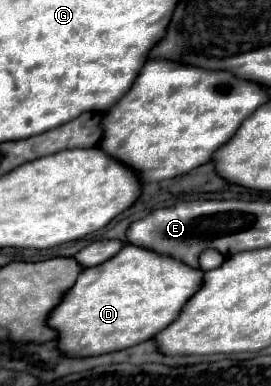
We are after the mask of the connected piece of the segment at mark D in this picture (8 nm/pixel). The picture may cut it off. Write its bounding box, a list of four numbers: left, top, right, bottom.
[51,245,203,357]

